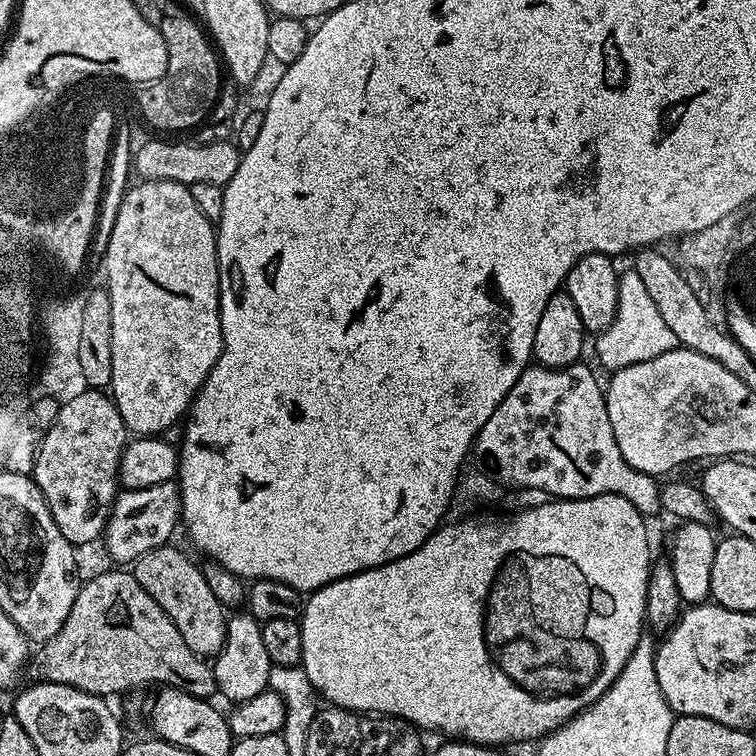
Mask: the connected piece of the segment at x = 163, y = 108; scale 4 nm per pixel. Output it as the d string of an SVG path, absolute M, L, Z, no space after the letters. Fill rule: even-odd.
M168 10L158 27L162 42L166 42L166 74L152 85L139 89L140 112L150 127L161 128L164 134L176 134L172 132L195 129L207 121L222 87L222 60L199 19Z

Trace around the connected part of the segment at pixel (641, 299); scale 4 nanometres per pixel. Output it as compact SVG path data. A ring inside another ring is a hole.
M633 270L620 272L618 282L618 310L616 317L605 332L595 337L596 356L600 364L607 370L634 366L634 362L646 362L658 358L658 354L666 354L678 347L677 340L669 326L666 326L665 319L658 312L649 294Z

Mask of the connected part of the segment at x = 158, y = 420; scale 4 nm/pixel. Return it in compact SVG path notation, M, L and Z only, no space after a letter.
M169 180L133 183L115 205L110 227L112 233L104 252L104 276L108 279L106 291L113 315L110 395L129 433L137 437L159 437L171 424L181 423L182 417L191 409L192 399L222 354L216 228L213 221L198 210L191 187Z

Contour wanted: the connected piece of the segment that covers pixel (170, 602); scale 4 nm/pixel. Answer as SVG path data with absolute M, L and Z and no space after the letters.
M165 546L142 554L135 560L134 575L142 590L146 590L146 594L166 610L170 622L178 626L178 634L182 634L186 646L190 646L194 654L214 658L226 642L226 609L210 590L201 565L192 561L182 549L172 547Z

